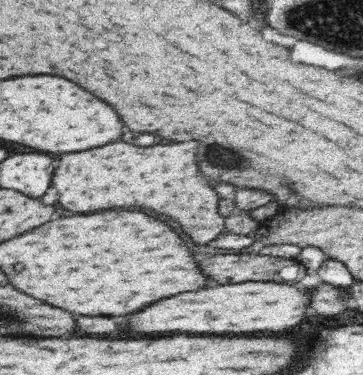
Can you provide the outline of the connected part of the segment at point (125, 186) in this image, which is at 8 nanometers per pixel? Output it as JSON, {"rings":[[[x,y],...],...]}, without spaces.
{"rings":[[[197,141],[135,147],[111,143],[101,149],[61,155],[51,185],[59,193],[59,205],[75,213],[89,213],[111,207],[143,207],[169,217],[181,225],[197,245],[205,245],[225,228],[225,218],[217,209],[217,195],[195,163]]]}

